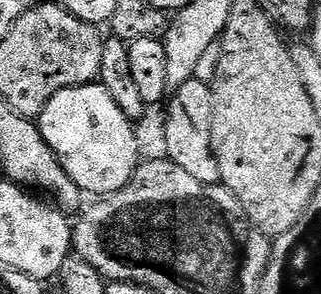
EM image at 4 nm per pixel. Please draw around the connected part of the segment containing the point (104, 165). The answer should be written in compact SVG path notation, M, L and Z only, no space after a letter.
M101 83L73 86L53 94L49 106L37 121L39 132L49 142L61 166L84 192L96 192L96 197L110 196L124 188L133 178L141 163L139 140L135 137L136 125L113 102L109 90Z

